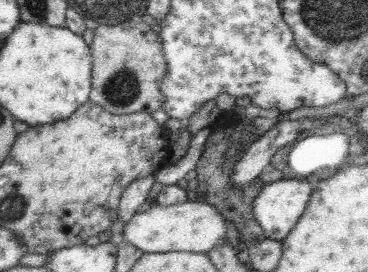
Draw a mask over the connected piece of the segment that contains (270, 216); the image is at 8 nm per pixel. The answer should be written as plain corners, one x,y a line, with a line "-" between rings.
295,178
270,182
260,189
253,214
269,239
281,241
288,237
309,205
311,190
311,182

